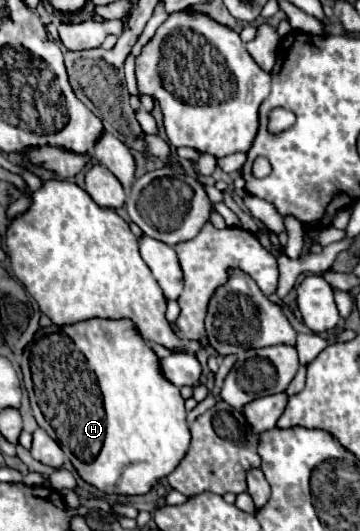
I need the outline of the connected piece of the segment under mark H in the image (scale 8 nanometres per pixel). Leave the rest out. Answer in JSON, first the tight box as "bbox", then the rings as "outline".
{"bbox":[31,319,191,495],"outline":[[[89,319],[89,321],[81,321],[81,323],[75,323],[75,325],[67,325],[67,327],[61,327],[59,331],[51,333],[51,326],[44,329],[39,329],[35,334],[35,343],[31,347],[31,371],[33,371],[33,383],[35,387],[43,387],[43,393],[47,397],[47,405],[53,409],[53,419],[51,419],[51,425],[57,433],[57,441],[61,443],[63,451],[67,455],[73,455],[75,463],[75,471],[77,475],[93,485],[95,489],[99,489],[101,493],[117,493],[117,495],[145,495],[151,491],[151,487],[155,483],[159,483],[163,477],[167,477],[177,465],[179,461],[185,457],[187,449],[189,449],[191,441],[191,433],[185,421],[187,417],[187,411],[183,407],[183,397],[179,393],[179,389],[165,381],[165,377],[161,377],[159,373],[159,359],[157,355],[151,351],[151,347],[141,339],[141,335],[137,333],[137,329],[133,329],[133,323],[131,321],[111,321],[111,319]]]}

